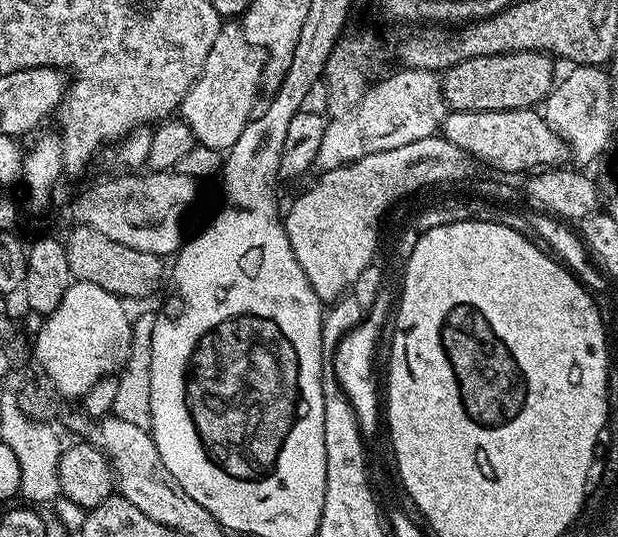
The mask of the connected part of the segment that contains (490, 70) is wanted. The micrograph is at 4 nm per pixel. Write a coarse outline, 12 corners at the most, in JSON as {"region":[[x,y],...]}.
{"region":[[548,53],[463,59],[440,75],[450,111],[527,110],[553,89]]}

